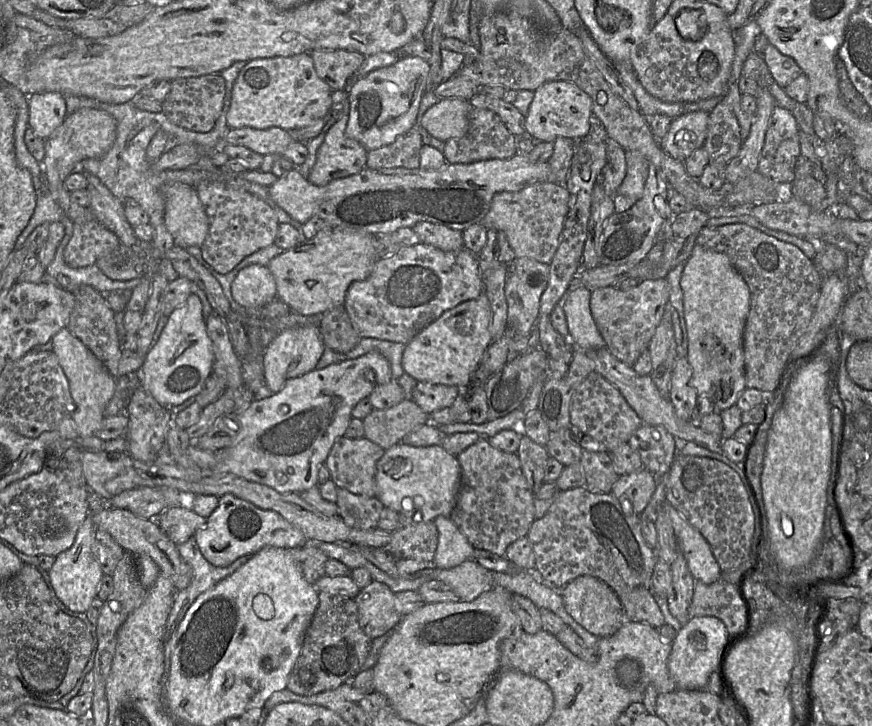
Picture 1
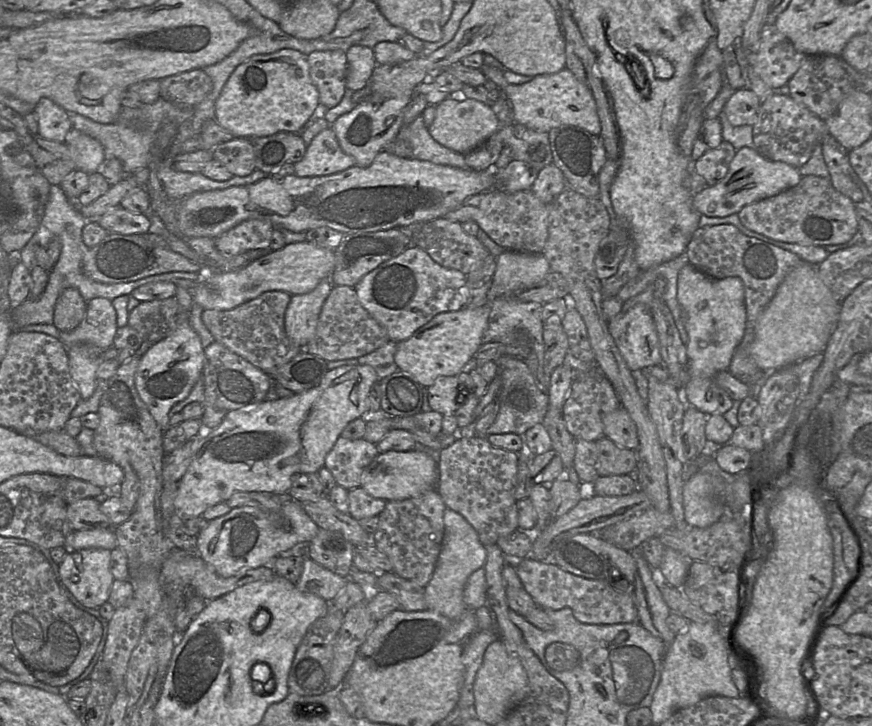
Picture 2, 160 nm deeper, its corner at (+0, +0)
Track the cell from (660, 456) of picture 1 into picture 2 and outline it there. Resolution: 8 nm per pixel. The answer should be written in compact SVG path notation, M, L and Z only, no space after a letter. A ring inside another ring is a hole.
M624 407L607 413L603 417L604 434L607 438L623 448L637 451L639 439L637 428Z

